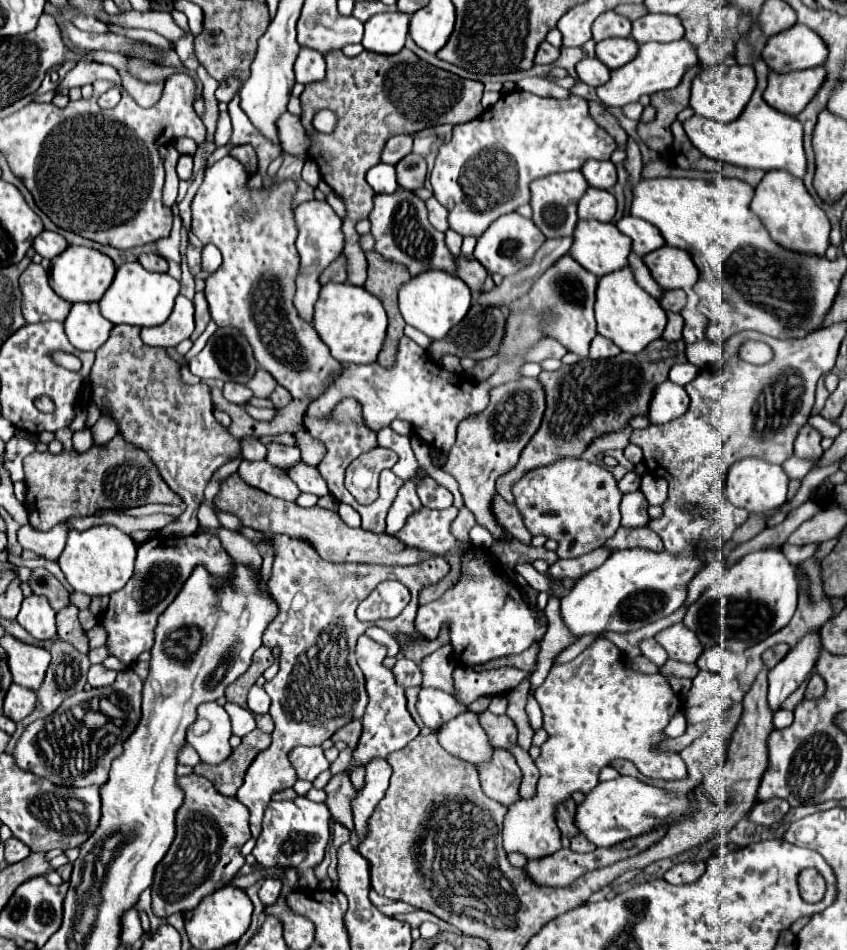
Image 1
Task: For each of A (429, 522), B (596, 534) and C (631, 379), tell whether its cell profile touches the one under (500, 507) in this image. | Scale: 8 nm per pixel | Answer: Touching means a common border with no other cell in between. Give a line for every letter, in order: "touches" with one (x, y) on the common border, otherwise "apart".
A: apart
B: touches (523, 519)
C: touches (505, 499)

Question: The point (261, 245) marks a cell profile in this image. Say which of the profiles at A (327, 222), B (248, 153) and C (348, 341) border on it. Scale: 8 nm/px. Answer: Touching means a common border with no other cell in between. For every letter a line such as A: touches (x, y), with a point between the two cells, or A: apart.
A: touches (296, 271)
B: touches (240, 164)
C: touches (326, 345)

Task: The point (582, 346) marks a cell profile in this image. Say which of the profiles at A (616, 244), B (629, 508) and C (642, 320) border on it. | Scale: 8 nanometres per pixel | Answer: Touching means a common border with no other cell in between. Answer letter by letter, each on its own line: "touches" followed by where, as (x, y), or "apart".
A: touches (583, 267)
B: apart
C: touches (595, 289)

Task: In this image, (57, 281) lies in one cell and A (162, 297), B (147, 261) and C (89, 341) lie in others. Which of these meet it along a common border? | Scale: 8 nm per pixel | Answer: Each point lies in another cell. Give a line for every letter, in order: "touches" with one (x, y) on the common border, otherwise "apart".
A: touches (109, 285)
B: apart
C: touches (85, 302)

